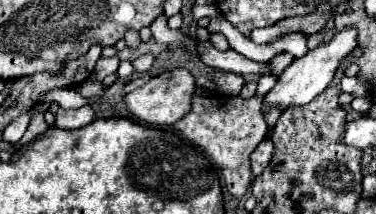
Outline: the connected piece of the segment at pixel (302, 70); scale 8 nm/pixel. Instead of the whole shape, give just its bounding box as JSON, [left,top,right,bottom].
[264,28,356,108]

